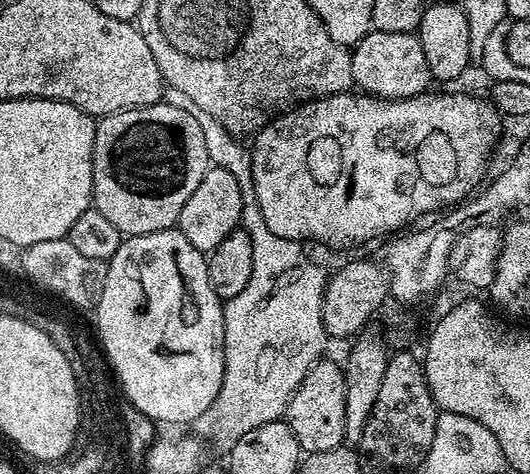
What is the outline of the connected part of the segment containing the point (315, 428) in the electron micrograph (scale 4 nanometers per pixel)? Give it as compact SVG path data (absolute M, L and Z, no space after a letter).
M320 359L310 368L308 375L304 375L284 414L284 420L292 427L292 435L296 435L296 443L300 443L302 452L306 455L332 451L345 440L345 370L339 362L336 364L326 360Z

